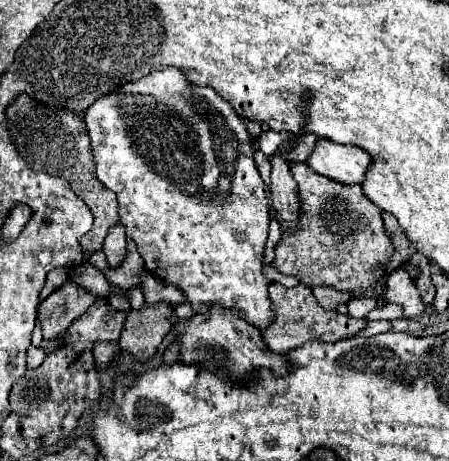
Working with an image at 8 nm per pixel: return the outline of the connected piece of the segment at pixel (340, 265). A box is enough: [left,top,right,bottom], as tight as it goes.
[274,164,394,300]

